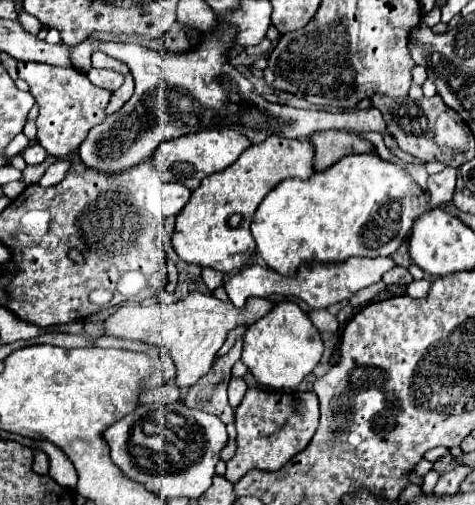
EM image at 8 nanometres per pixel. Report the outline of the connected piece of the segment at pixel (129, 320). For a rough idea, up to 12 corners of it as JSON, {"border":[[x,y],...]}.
{"border":[[190,293],[170,305],[120,307],[108,337],[148,343],[186,389],[210,371],[236,325],[274,305],[234,307]]}

